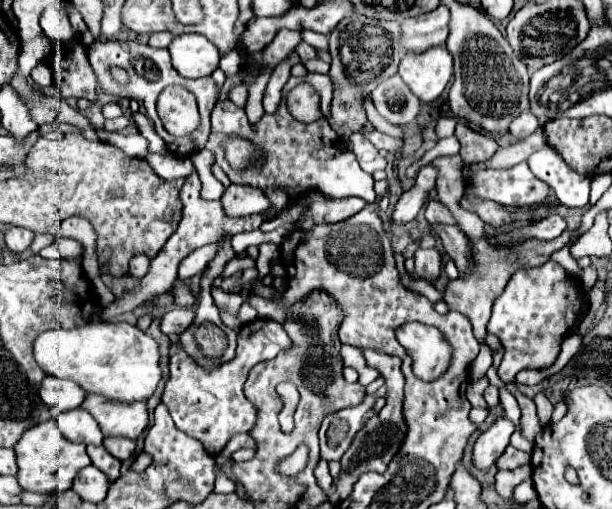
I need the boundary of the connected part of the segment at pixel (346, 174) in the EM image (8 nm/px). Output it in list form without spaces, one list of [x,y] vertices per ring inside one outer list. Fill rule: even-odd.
[[[308,73],[304,77],[290,77],[288,83],[282,89],[282,101],[280,107],[270,115],[262,115],[258,123],[250,123],[244,109],[236,107],[230,99],[220,99],[214,109],[212,109],[212,135],[206,143],[206,149],[210,149],[214,153],[216,163],[220,165],[220,169],[228,175],[231,182],[250,187],[258,187],[264,191],[264,195],[270,201],[270,207],[264,211],[266,215],[274,217],[274,213],[294,205],[300,201],[302,195],[306,195],[308,191],[320,191],[326,195],[332,195],[334,199],[342,199],[342,197],[360,197],[368,203],[376,201],[376,193],[374,193],[374,179],[372,175],[364,173],[356,161],[356,155],[348,149],[344,149],[344,143],[340,141],[340,137],[336,135],[336,131],[330,127],[328,117],[330,117],[330,103],[332,103],[332,83],[328,75],[322,73]],[[300,81],[308,81],[316,87],[318,95],[322,97],[320,109],[324,113],[324,117],[320,121],[314,123],[300,123],[296,121],[288,109],[286,109],[286,95],[288,91],[298,85]],[[226,135],[238,135],[250,141],[256,141],[260,147],[266,149],[266,161],[262,161],[262,165],[245,169],[244,171],[234,171],[228,161],[224,159],[224,151],[222,151],[222,141]]]

